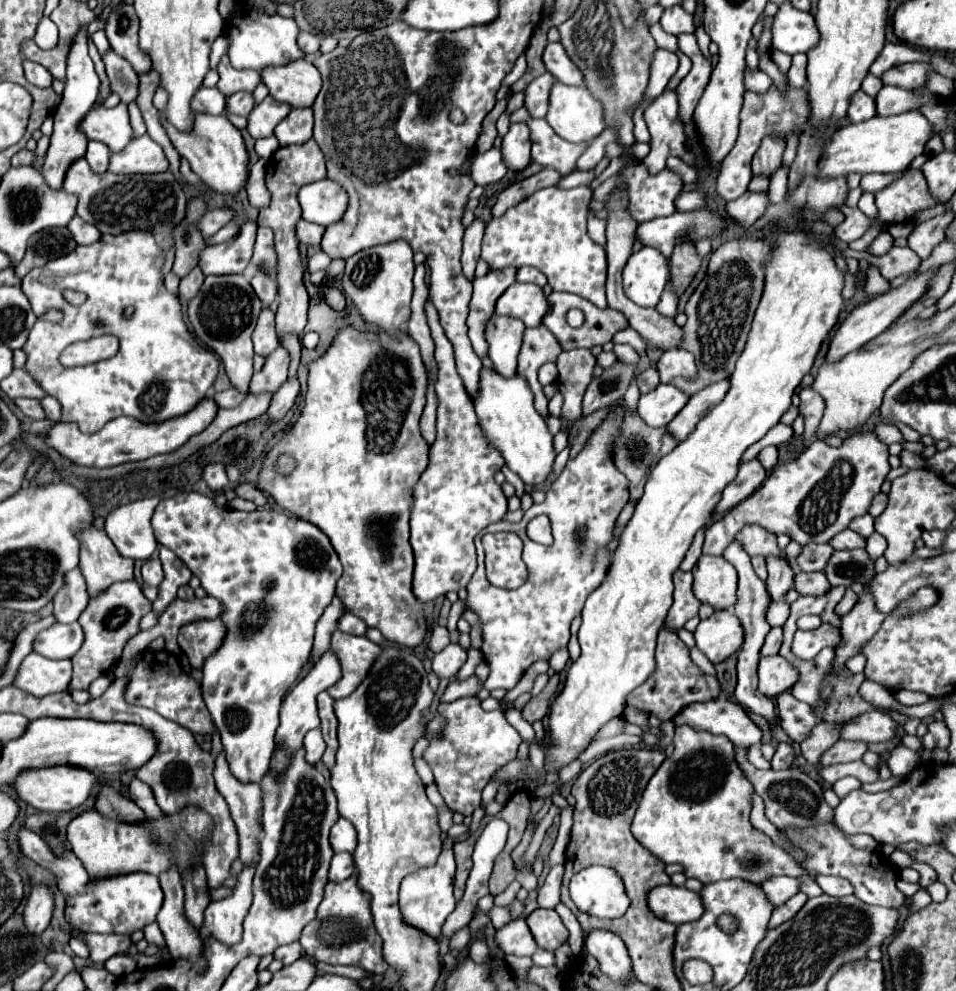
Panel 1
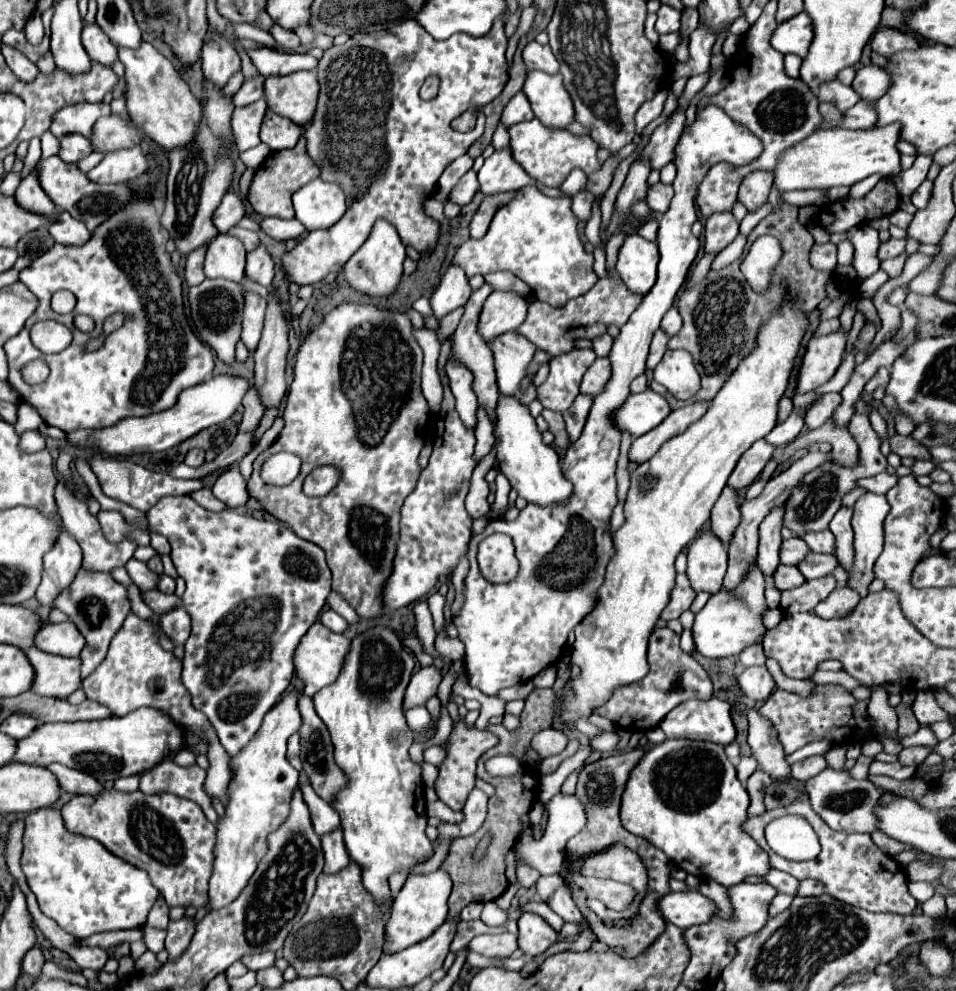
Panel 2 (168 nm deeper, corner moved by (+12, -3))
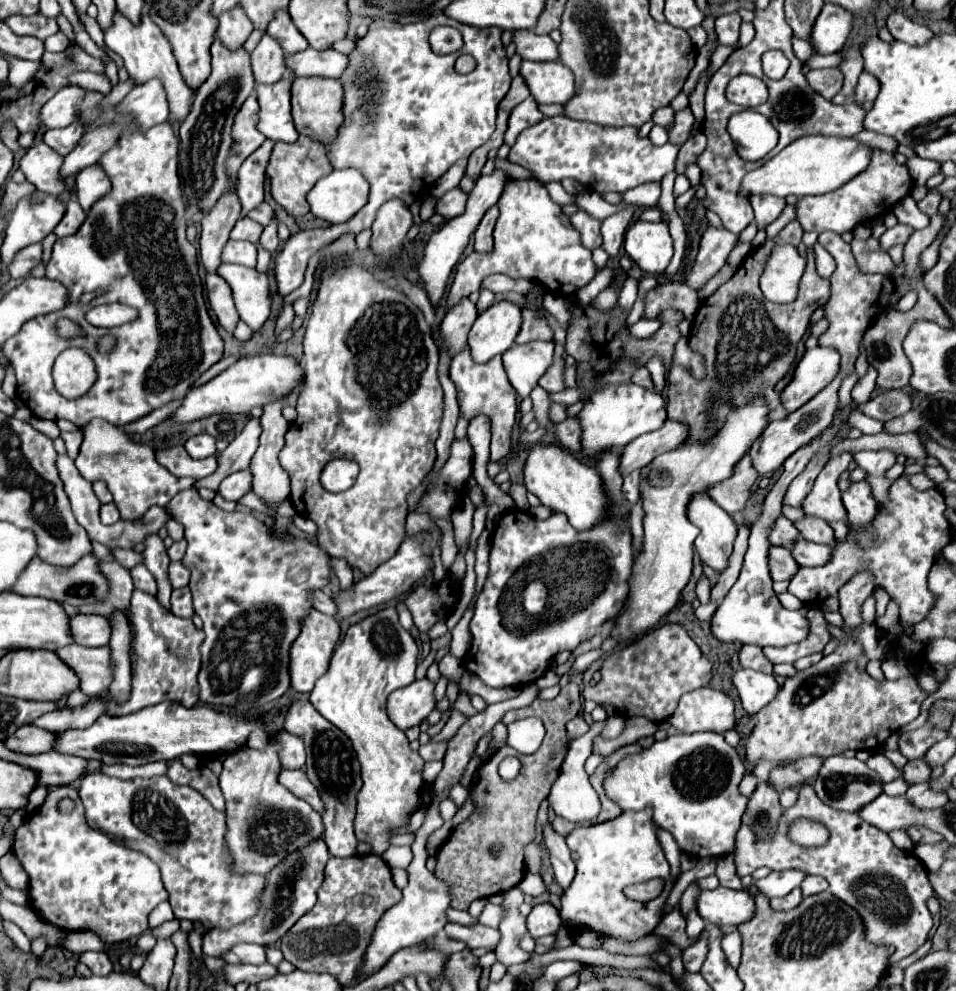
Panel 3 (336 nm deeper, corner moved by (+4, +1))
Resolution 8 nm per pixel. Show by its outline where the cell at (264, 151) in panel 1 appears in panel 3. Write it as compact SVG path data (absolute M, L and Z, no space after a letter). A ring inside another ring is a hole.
M266 140L256 152L252 152L238 170L238 184L236 194L242 206L240 216L244 218L250 210L260 206L264 202L264 170L270 158L270 152L274 148L274 140Z

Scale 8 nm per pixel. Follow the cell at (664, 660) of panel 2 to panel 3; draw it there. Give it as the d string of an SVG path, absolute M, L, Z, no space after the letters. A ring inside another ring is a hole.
M662 624L646 636L642 636L636 646L626 646L622 650L606 656L600 668L600 682L596 686L584 688L584 698L596 702L598 706L612 706L622 718L644 716L656 724L668 720L682 694L708 686L710 662L700 654L696 642L680 624Z

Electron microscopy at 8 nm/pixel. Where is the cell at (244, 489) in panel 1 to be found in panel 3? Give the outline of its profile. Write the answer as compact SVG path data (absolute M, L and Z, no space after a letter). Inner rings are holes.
M250 470L234 472L228 478L224 478L218 488L220 488L220 494L224 496L224 500L238 502L244 494L248 494L252 490L252 474L250 474Z

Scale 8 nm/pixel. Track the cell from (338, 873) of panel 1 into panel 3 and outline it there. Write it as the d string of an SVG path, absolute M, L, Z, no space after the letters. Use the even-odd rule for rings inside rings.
M294 702L286 714L284 728L290 734L298 734L306 744L306 774L308 780L318 788L326 812L324 820L324 842L328 844L328 852L336 858L348 858L356 854L358 840L354 836L354 814L356 814L356 794L362 788L360 780L360 764L356 760L356 752L352 750L350 740L342 730L330 724L310 702Z

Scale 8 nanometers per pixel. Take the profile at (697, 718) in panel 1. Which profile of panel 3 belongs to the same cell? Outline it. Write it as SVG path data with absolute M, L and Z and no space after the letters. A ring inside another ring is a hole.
M700 688L684 694L676 712L670 718L674 730L684 734L718 732L724 734L734 728L734 700L722 690Z

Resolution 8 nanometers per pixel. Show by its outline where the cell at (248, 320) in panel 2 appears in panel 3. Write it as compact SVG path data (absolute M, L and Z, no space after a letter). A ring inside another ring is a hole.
M222 264L218 268L218 274L228 280L240 318L254 332L260 330L270 316L272 304L268 276L236 264Z

